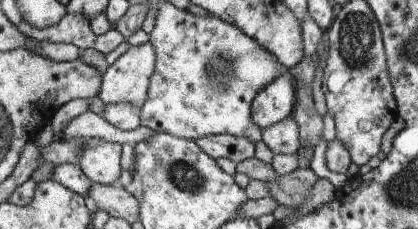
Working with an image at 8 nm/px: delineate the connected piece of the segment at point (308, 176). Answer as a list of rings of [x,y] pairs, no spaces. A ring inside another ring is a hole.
[[[299,166],[290,175],[278,176],[273,182],[267,182],[269,196],[273,196],[279,205],[284,204],[297,209],[303,200],[309,198],[309,192],[317,179],[317,175],[309,166]]]

